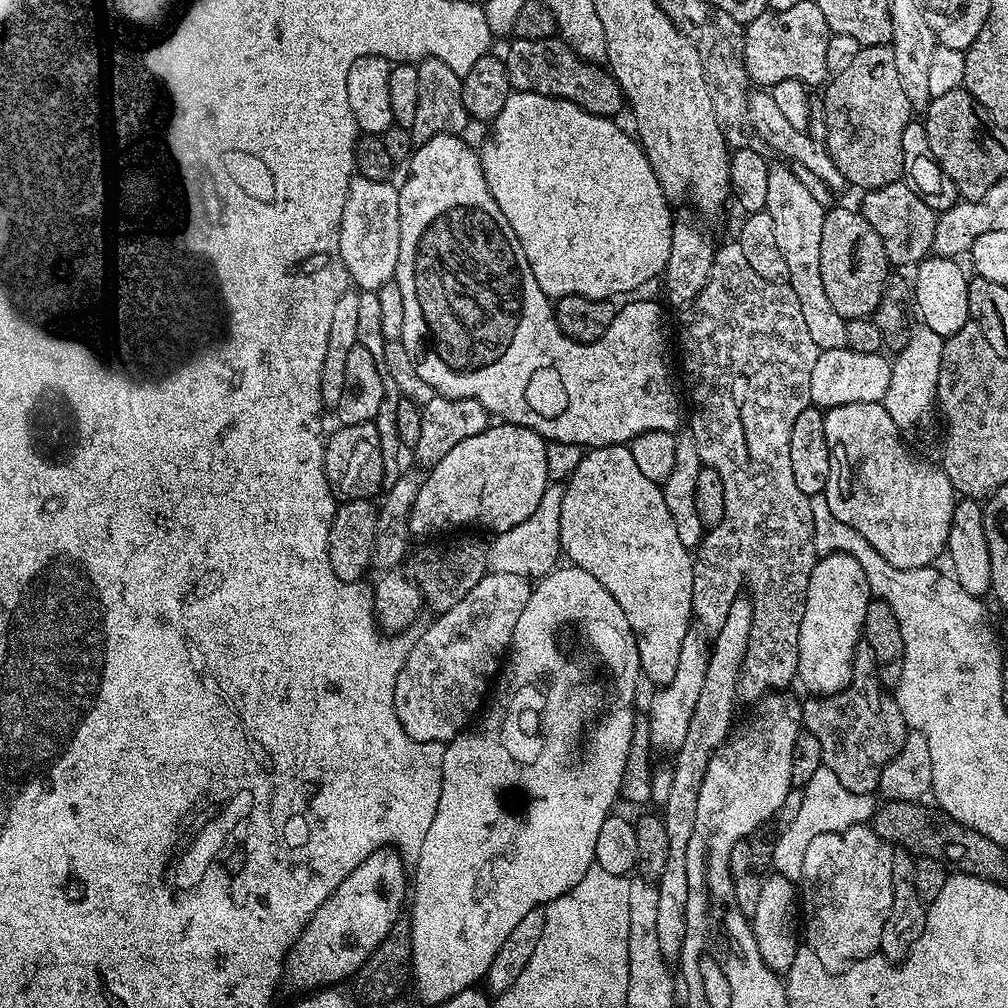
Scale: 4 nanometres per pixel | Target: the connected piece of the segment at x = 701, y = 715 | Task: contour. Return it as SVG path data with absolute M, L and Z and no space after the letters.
M737 599L732 612L722 622L714 636L706 666L706 679L702 681L702 691L698 693L698 703L694 706L694 715L690 718L690 730L680 748L675 749L676 765L672 768L672 781L668 784L668 797L664 800L662 815L666 826L666 835L670 850L666 866L656 884L658 890L658 946L669 962L680 959L682 942L686 938L686 846L690 834L694 834L694 817L698 815L698 794L702 790L702 778L706 778L706 766L718 750L718 746L727 740L734 728L732 715L736 712L736 688L741 687L740 674L744 667L744 655L748 649L748 638L752 629L752 606L747 599Z

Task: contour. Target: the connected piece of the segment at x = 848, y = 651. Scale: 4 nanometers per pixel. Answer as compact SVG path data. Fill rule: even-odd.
M829 552L817 559L806 586L806 606L802 610L802 622L798 630L798 684L812 696L838 694L850 682L854 670L856 647L862 642L866 606L874 599L866 582L866 570L858 566L858 558L850 558L845 552Z

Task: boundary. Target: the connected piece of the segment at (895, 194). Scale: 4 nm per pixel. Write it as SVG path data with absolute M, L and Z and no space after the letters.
M907 182L887 184L881 188L869 188L863 193L863 196L864 201L858 204L858 211L864 215L866 222L870 222L870 226L874 226L874 231L878 234L878 238L882 238L882 247L886 249L886 258L889 265L910 264L910 266L916 266L932 252L938 214L933 208L926 206L926 202L922 202L920 195Z

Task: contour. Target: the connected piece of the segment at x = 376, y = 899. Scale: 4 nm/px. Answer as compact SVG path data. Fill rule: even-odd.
M379 848L362 862L362 866L357 866L355 870L350 870L347 878L342 878L342 886L338 886L318 910L312 912L310 922L302 930L302 934L292 943L292 948L288 952L286 961L286 980L300 990L323 990L329 986L340 986L340 983L351 981L362 962L370 958L370 954L390 934L396 920L401 919L400 907L405 907L406 897L410 892L410 876L404 873L405 857L397 849Z

